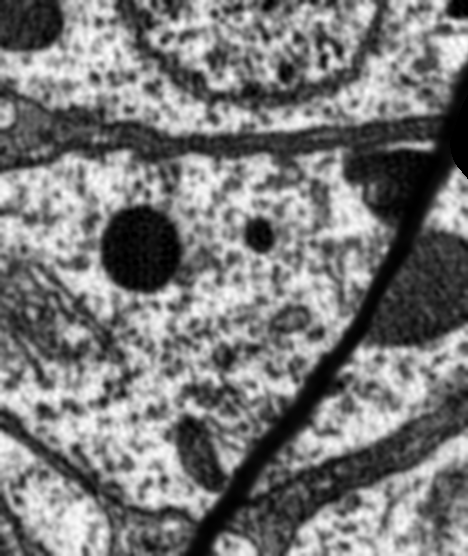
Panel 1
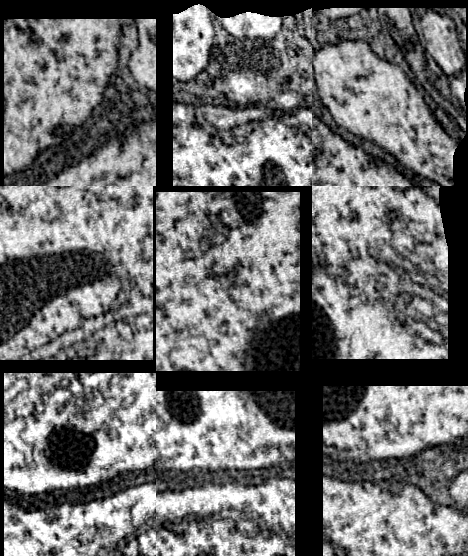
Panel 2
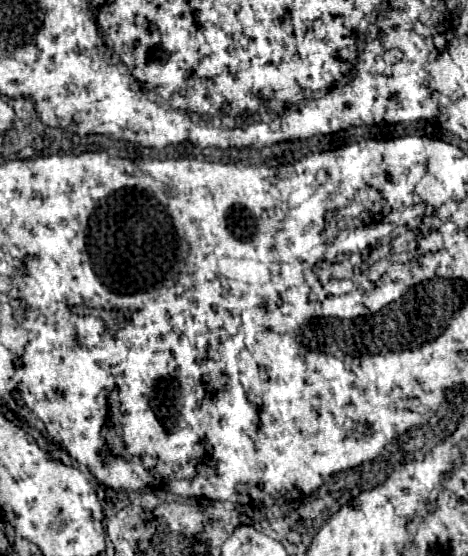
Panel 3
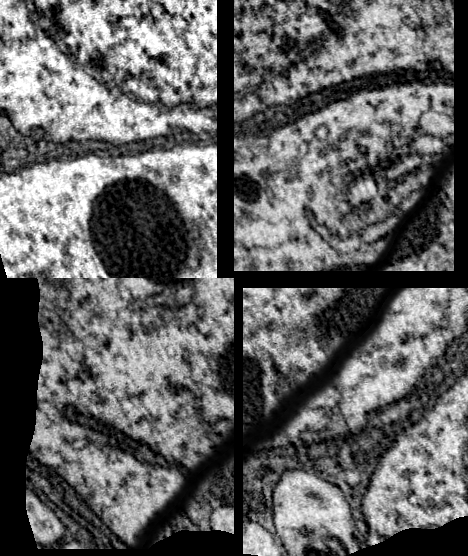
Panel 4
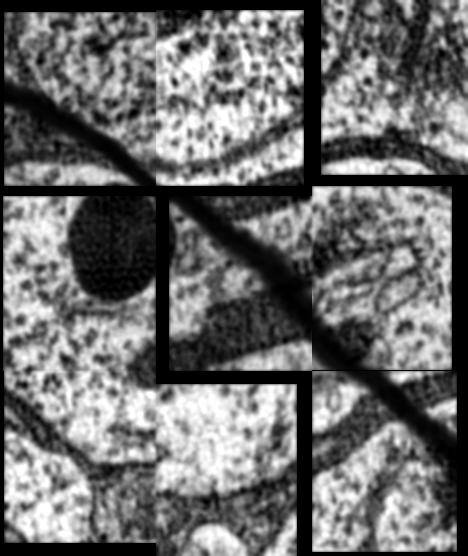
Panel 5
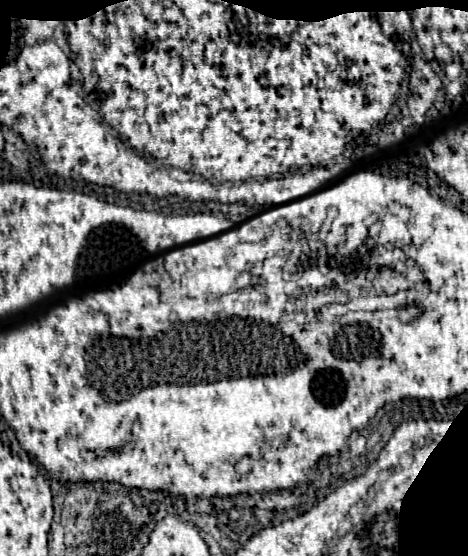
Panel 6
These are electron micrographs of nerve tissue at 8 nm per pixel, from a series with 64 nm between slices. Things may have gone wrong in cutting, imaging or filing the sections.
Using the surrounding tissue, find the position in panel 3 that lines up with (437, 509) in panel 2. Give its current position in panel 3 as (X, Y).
(26, 95)

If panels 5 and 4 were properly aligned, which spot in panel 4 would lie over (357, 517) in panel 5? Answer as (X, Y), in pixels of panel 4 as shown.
(446, 473)

